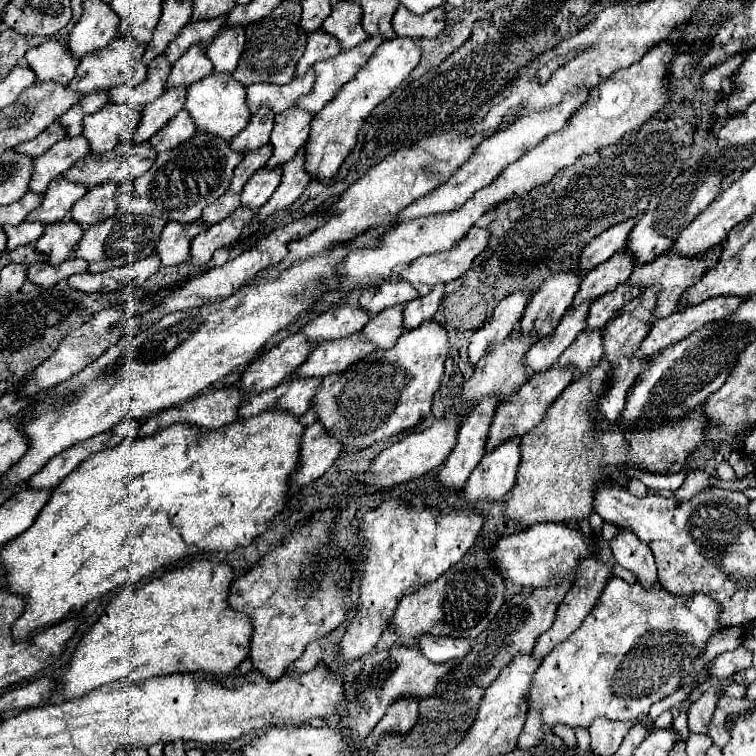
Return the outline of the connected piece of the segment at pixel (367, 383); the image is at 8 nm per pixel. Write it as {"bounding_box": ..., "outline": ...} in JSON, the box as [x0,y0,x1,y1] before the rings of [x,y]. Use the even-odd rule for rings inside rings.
{"bounding_box":[311,321,449,453],"outline":[[[425,321],[419,329],[411,329],[411,333],[403,333],[391,349],[377,349],[375,353],[367,355],[363,361],[351,365],[349,371],[333,373],[331,377],[323,379],[321,389],[317,391],[311,409],[319,415],[323,427],[341,443],[345,443],[345,453],[371,447],[377,441],[389,439],[399,435],[411,427],[415,427],[421,419],[431,413],[431,401],[435,391],[441,385],[445,359],[449,353],[449,335],[443,325],[437,321]]]}

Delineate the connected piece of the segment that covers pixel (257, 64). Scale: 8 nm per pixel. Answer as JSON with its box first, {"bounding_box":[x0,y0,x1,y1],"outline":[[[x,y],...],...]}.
{"bounding_box":[233,1,307,87],"outline":[[[283,1],[275,11],[269,13],[269,17],[263,17],[263,21],[255,21],[255,25],[247,25],[245,27],[247,43],[239,59],[239,65],[233,73],[235,81],[239,81],[245,87],[265,81],[277,85],[289,83],[295,77],[295,67],[307,45],[307,33],[303,31],[299,19],[301,19],[301,3]]]}

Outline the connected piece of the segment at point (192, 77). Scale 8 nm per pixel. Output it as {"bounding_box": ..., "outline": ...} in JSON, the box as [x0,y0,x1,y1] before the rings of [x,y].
{"bounding_box":[167,45,213,89],"outline":[[[195,45],[195,49],[187,49],[187,53],[183,53],[183,57],[173,65],[167,79],[167,89],[189,87],[191,83],[211,73],[213,73],[211,61],[207,61],[203,45]]]}

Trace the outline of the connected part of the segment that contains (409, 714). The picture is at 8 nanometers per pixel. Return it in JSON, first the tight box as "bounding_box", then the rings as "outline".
{"bounding_box":[367,697,419,743],"outline":[[[401,697],[399,701],[395,701],[395,705],[387,709],[385,717],[373,727],[373,731],[367,737],[367,743],[379,743],[385,731],[399,731],[399,733],[411,731],[419,717],[417,703],[419,701],[415,697]]]}

